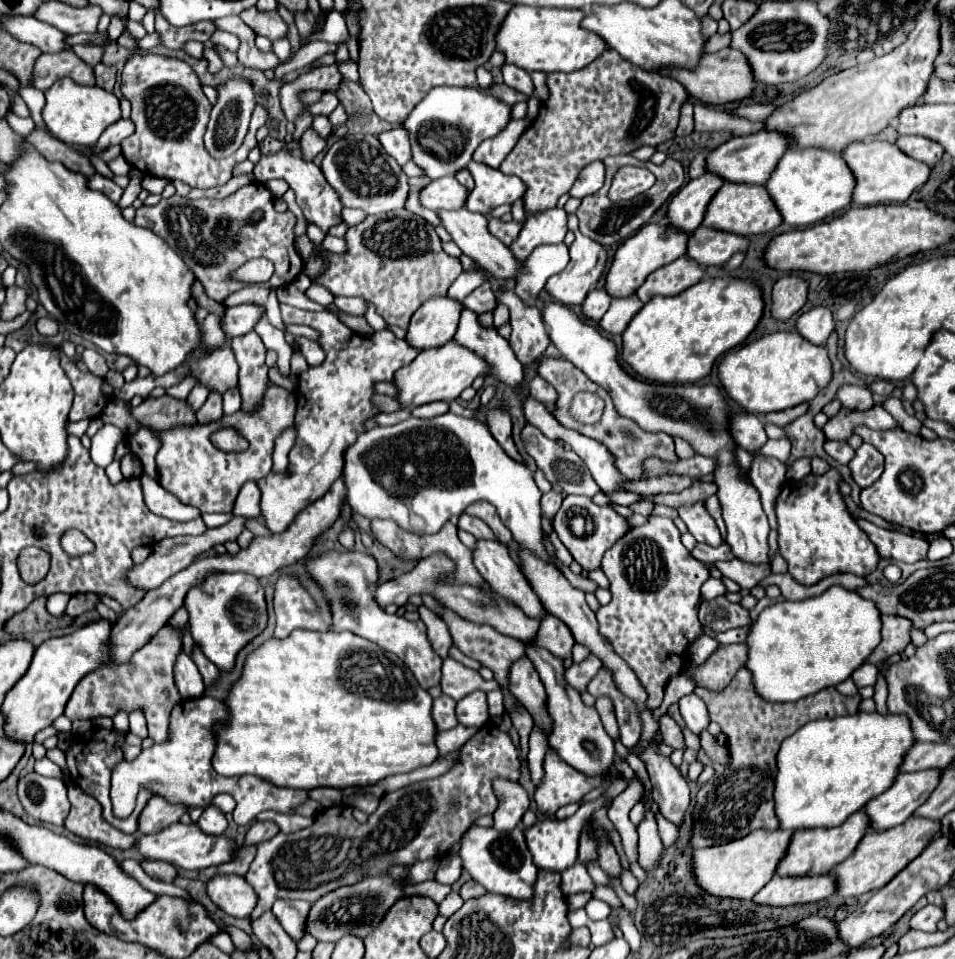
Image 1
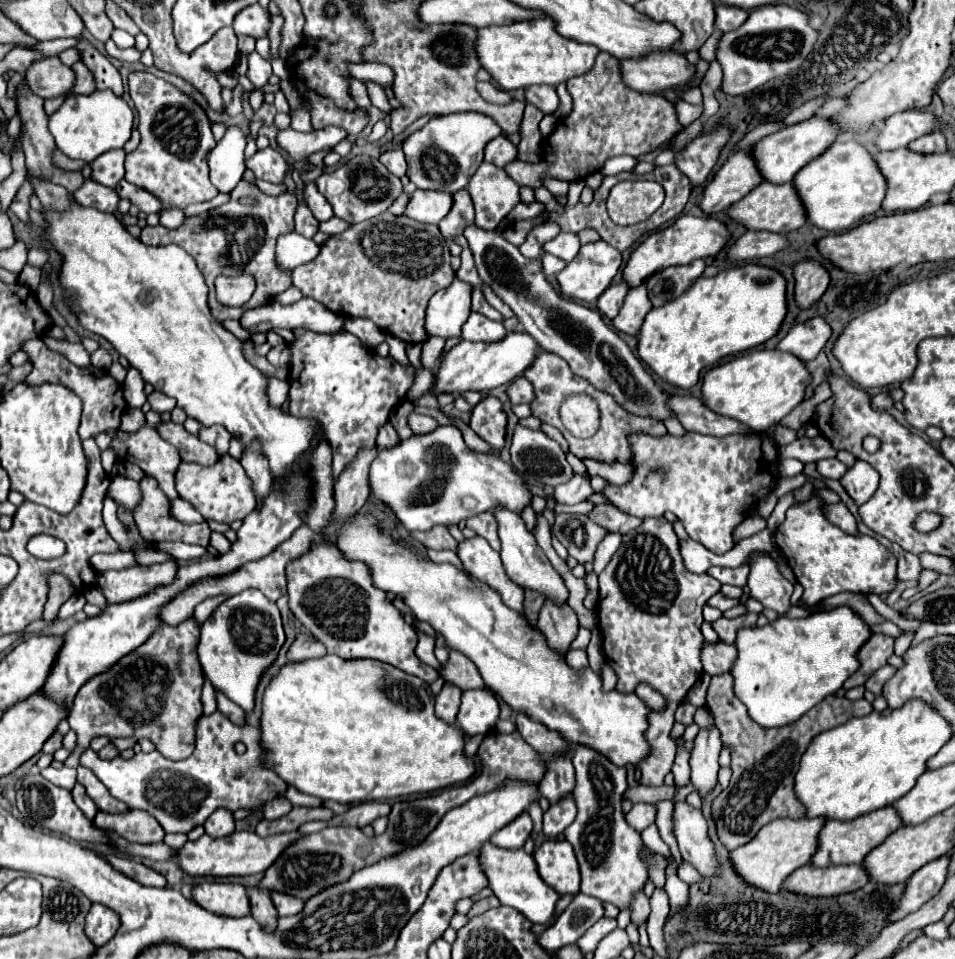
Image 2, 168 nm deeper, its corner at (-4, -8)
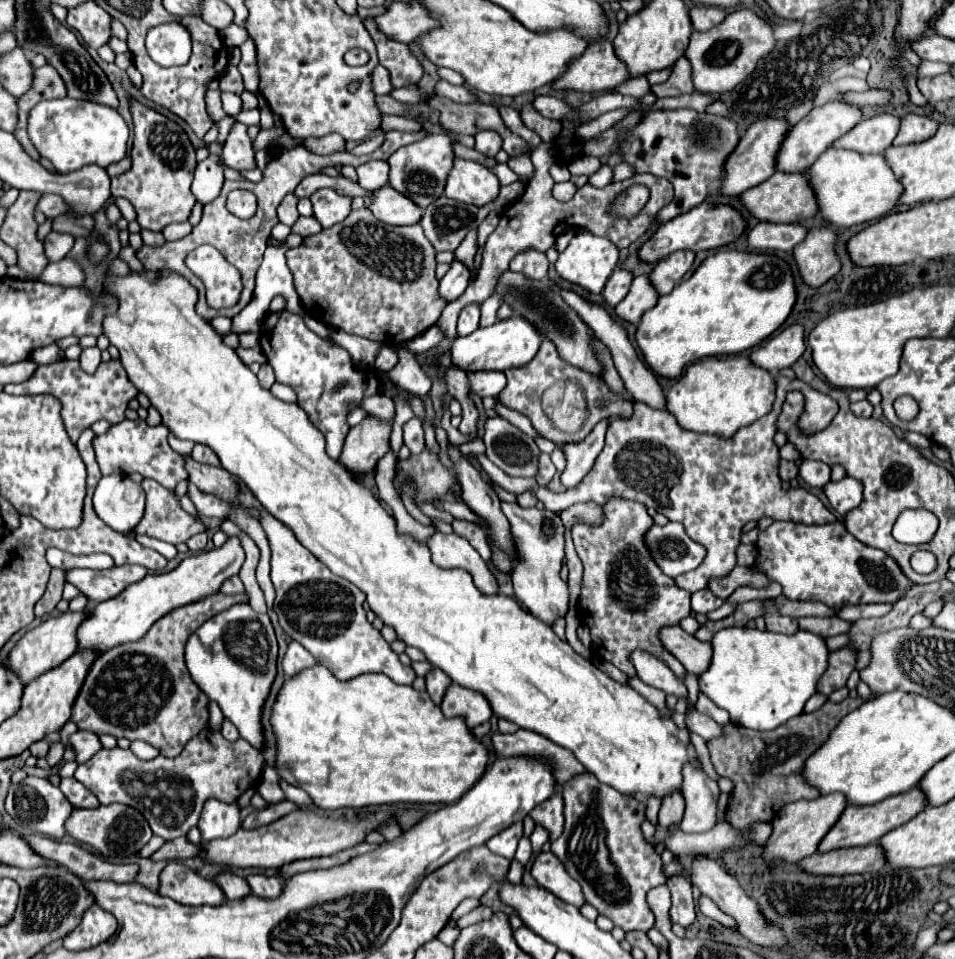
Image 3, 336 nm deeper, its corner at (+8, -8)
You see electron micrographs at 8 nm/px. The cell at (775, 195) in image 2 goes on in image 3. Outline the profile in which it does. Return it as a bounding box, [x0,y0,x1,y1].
[740,172,818,224]

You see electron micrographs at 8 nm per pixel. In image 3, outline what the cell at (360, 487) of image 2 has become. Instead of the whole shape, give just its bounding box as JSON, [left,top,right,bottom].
[338,416,392,478]

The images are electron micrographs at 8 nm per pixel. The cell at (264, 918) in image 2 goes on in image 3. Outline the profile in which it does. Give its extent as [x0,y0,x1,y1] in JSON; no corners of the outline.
[216,874,252,900]

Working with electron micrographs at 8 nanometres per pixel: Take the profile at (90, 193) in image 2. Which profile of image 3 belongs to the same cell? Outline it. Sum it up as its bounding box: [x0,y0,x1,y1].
[36,194,68,218]

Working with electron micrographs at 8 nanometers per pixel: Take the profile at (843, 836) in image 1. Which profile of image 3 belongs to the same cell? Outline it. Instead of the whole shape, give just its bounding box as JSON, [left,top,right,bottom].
[818,790,926,852]

